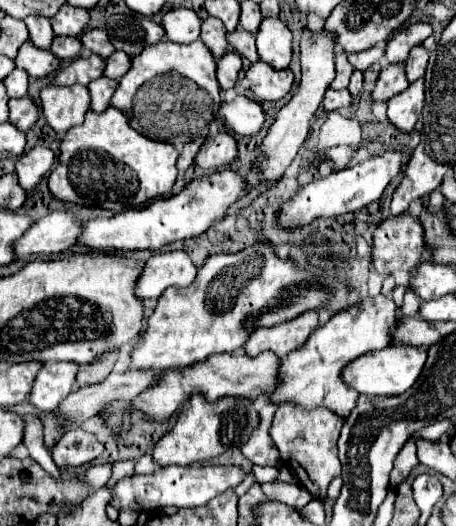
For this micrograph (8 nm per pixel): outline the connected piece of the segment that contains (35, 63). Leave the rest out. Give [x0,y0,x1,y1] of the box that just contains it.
[16,42,60,78]

